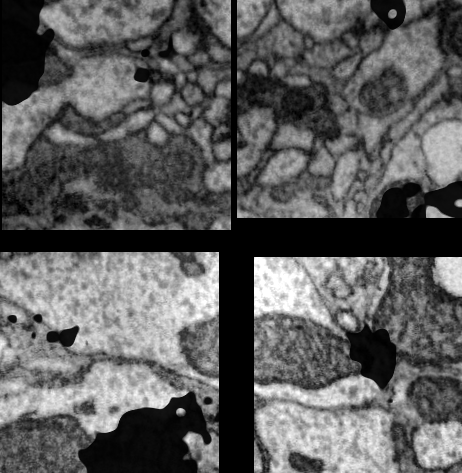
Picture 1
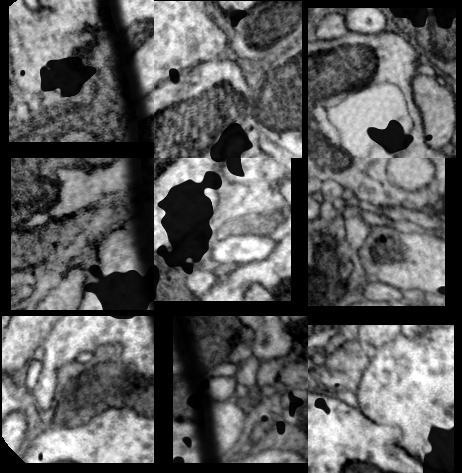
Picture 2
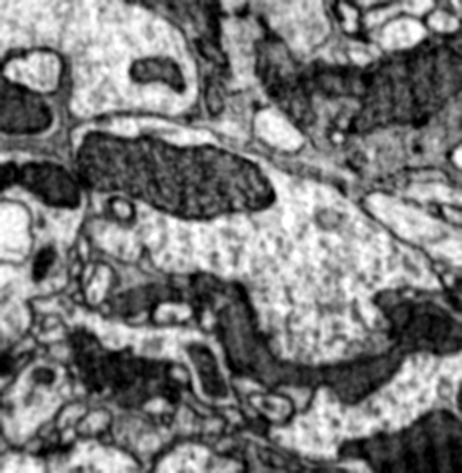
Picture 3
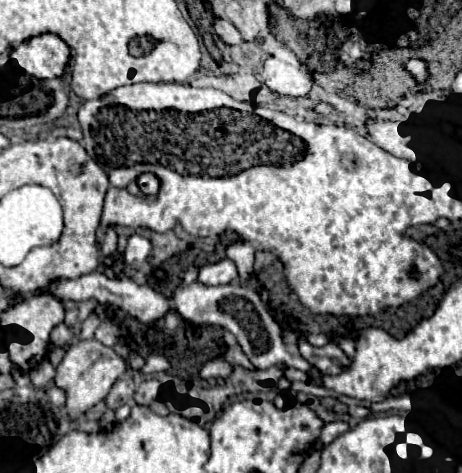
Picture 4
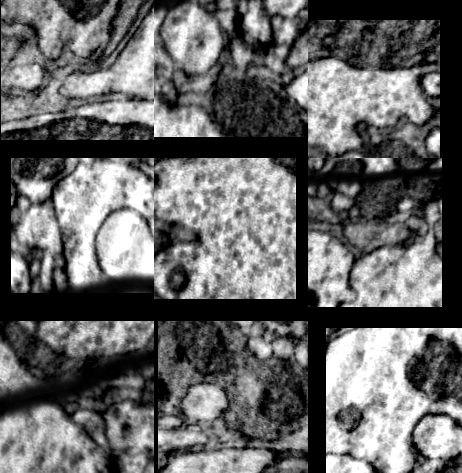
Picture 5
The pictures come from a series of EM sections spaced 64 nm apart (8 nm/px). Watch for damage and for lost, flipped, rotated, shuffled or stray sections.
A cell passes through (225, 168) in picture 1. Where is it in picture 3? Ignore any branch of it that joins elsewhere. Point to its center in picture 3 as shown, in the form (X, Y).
(208, 319)

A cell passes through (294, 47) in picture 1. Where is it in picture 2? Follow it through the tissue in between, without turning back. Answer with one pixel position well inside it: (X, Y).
(349, 358)

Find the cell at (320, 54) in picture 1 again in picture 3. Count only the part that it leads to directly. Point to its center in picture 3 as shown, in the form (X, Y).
(96, 424)

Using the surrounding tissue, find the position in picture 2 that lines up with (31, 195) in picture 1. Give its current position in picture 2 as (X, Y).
(114, 379)

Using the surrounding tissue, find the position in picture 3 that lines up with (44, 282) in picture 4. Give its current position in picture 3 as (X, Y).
(8, 293)

